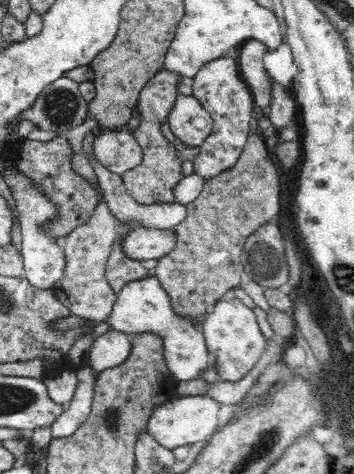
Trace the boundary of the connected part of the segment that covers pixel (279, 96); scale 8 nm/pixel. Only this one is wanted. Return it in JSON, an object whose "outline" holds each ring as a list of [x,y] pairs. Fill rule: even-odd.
{"outline":[[[270,76],[271,101],[267,109],[268,120],[276,128],[282,128],[295,122],[297,105],[292,100],[290,89],[284,88],[274,77]]]}

